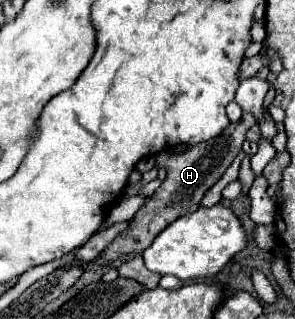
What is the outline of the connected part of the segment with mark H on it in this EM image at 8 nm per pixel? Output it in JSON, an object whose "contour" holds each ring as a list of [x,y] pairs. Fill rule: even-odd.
{"contour":[[[248,113],[242,115],[242,119],[238,123],[230,123],[226,127],[226,131],[220,137],[214,137],[200,145],[190,147],[186,153],[180,155],[166,155],[162,153],[158,157],[158,163],[166,163],[166,171],[168,177],[162,181],[162,185],[150,195],[146,197],[144,205],[138,209],[138,213],[132,217],[130,225],[126,231],[122,231],[100,255],[98,261],[94,261],[96,267],[104,267],[104,265],[112,265],[116,259],[120,259],[122,255],[132,255],[132,253],[142,253],[150,241],[172,221],[176,221],[176,217],[182,217],[186,213],[192,213],[200,207],[200,201],[204,197],[204,193],[224,175],[224,171],[230,167],[230,163],[234,161],[234,157],[240,153],[242,143],[244,143],[244,135],[246,131],[256,123],[256,119]]]}

